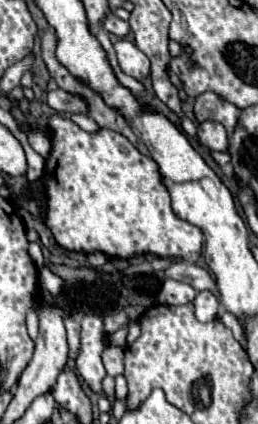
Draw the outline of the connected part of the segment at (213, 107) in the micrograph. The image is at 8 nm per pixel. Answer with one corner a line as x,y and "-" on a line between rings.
205,92
205,94
195,98
197,122
205,122
205,120
221,122
231,134
231,128
235,126
235,120
237,120
237,114
239,114
239,108
235,108
231,102
223,100
215,92

